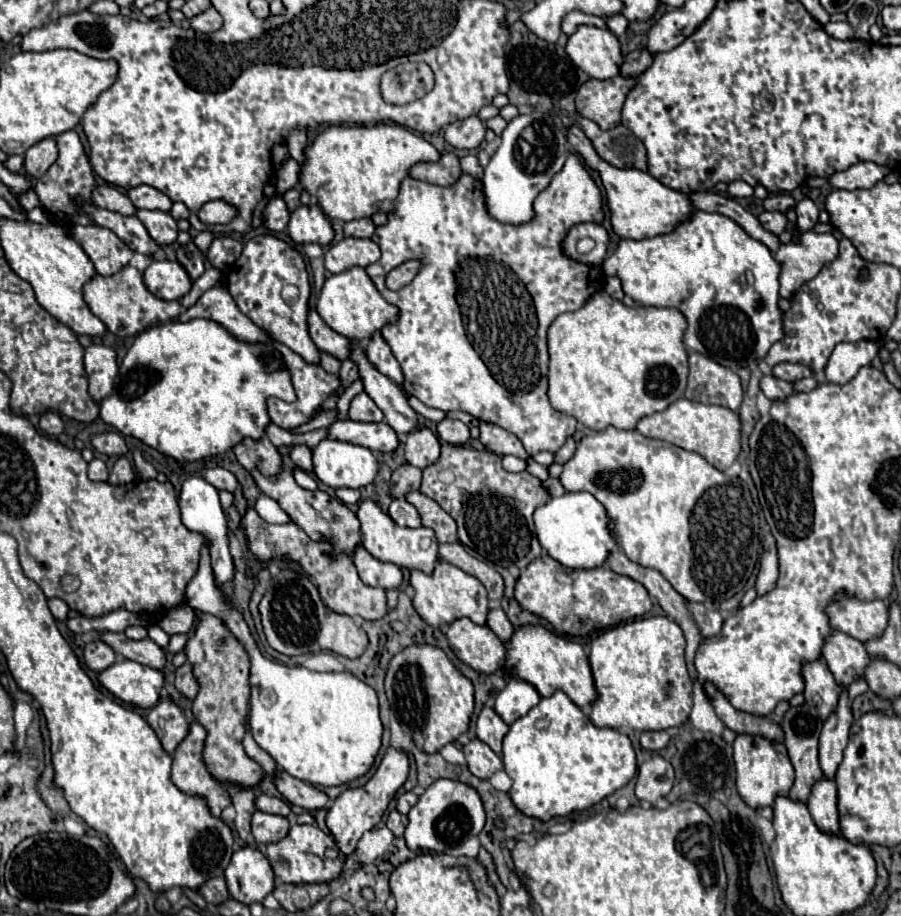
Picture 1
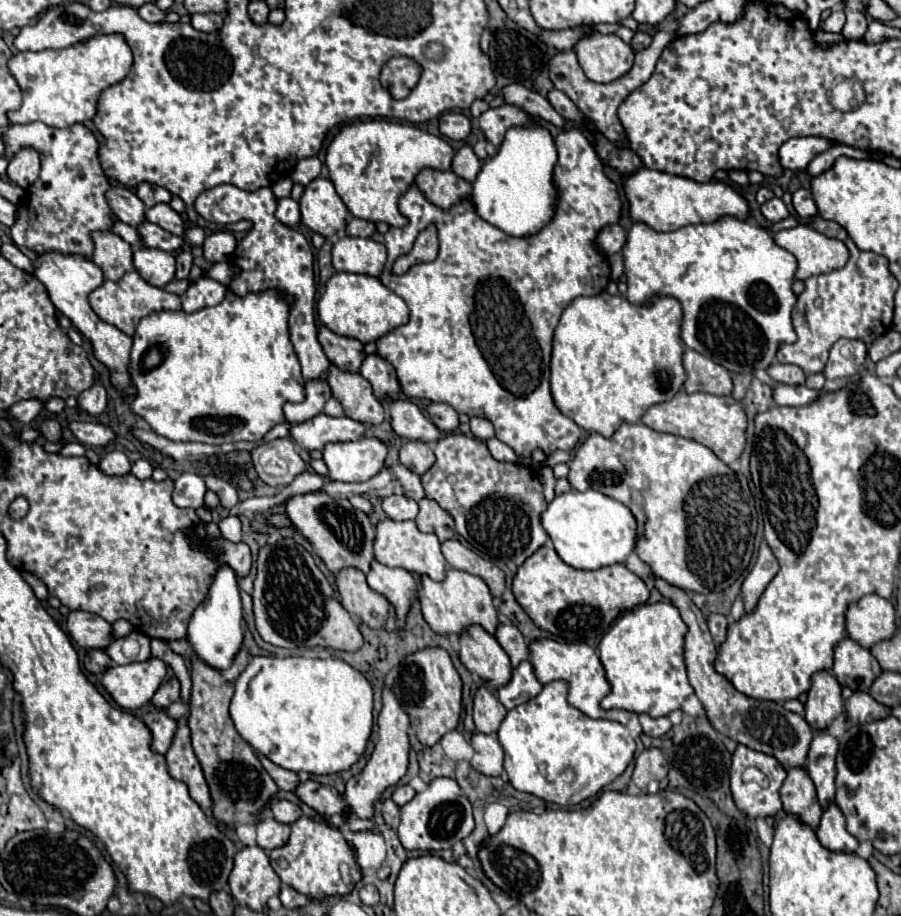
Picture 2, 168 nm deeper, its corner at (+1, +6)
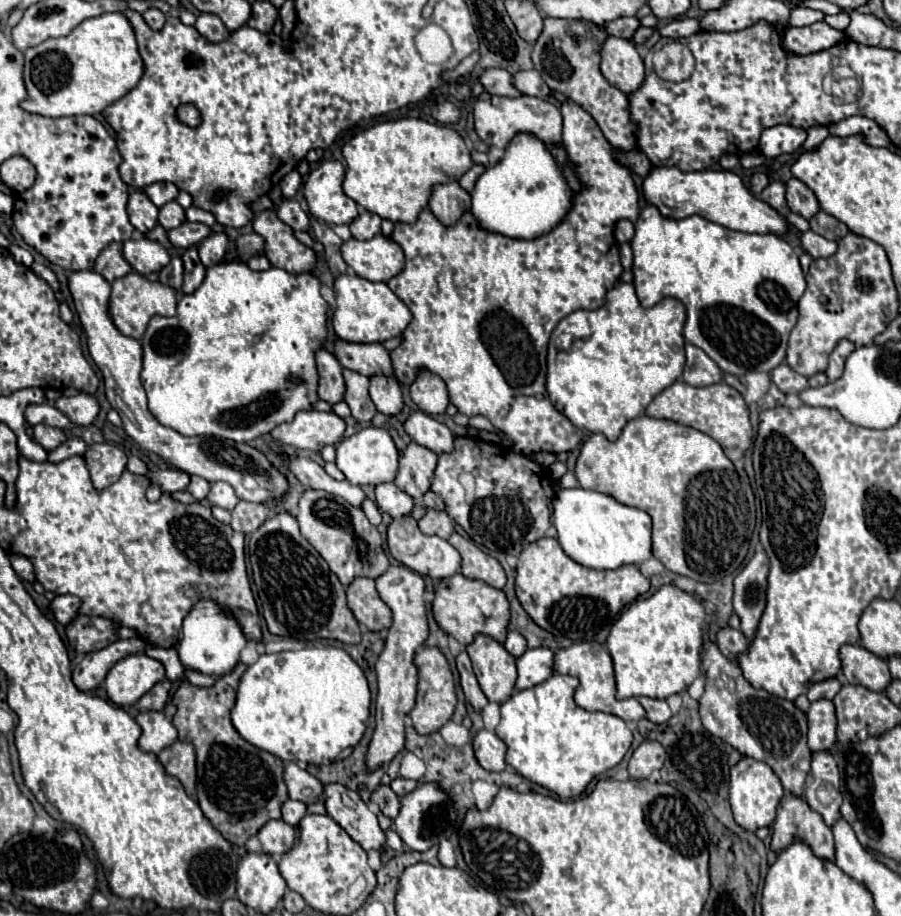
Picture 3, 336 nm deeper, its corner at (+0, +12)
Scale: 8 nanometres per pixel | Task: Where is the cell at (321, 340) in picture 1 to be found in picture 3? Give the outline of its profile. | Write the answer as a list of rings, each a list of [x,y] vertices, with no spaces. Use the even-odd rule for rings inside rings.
[[[336,338],[334,356],[344,368],[354,370],[358,374],[394,376],[388,350],[384,350],[382,344],[360,344],[360,342],[346,342],[342,338]]]

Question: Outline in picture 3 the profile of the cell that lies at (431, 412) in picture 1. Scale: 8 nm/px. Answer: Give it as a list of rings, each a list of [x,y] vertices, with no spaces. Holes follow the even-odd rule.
[[[376,374],[370,378],[370,398],[382,414],[398,414],[402,410],[402,390],[392,376]]]

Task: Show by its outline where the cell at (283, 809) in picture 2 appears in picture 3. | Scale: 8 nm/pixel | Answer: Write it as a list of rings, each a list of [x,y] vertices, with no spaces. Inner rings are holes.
[[[286,800],[284,806],[282,806],[282,820],[288,822],[290,826],[296,826],[302,816],[306,814],[306,804],[304,802],[298,802],[298,800]]]

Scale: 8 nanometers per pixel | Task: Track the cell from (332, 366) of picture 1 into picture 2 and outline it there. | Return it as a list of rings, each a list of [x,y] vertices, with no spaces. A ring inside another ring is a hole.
[[[331,366],[327,382],[331,386],[333,398],[341,402],[347,418],[365,426],[383,422],[385,410],[361,374],[341,372],[337,366]]]

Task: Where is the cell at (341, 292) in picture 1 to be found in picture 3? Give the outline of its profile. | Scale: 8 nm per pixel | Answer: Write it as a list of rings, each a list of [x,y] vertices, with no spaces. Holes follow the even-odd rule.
[[[342,274],[334,280],[334,296],[334,332],[348,342],[384,342],[400,336],[412,320],[408,306],[388,288],[386,282],[370,282],[356,274]]]

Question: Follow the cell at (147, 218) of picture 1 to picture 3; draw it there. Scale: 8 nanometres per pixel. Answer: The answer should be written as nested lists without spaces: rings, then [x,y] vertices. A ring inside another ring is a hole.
[[[172,200],[172,202],[168,202],[168,204],[164,204],[164,206],[160,208],[158,222],[160,222],[166,230],[170,230],[170,228],[178,228],[184,220],[186,220],[186,216],[184,216],[184,208],[182,208],[176,200]]]

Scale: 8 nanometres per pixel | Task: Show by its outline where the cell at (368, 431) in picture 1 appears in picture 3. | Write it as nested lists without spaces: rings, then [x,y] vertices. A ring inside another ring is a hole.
[[[300,410],[292,422],[284,422],[276,426],[270,434],[274,440],[298,448],[298,450],[322,450],[326,444],[338,444],[346,432],[346,422],[334,412],[318,412],[318,410]]]

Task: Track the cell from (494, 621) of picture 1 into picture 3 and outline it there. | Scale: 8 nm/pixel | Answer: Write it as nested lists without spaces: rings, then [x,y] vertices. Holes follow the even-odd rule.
[[[508,630],[504,646],[506,646],[506,650],[508,650],[512,656],[518,658],[518,656],[522,656],[522,652],[526,652],[526,638],[524,638],[520,632],[516,632],[516,630]]]

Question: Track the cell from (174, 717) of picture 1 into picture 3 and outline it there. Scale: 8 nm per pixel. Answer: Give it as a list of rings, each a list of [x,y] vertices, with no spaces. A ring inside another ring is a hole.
[[[146,710],[136,716],[138,726],[142,728],[142,736],[138,740],[140,748],[144,752],[160,752],[168,748],[172,742],[176,742],[176,728],[174,724],[164,716],[164,712]]]

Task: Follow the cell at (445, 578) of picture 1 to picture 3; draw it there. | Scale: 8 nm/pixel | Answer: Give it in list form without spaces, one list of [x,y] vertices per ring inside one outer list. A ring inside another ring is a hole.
[[[460,572],[450,578],[438,580],[434,586],[436,586],[436,592],[432,602],[432,616],[446,634],[454,636],[462,644],[470,644],[474,640],[474,634],[486,634],[498,642],[506,638],[510,612],[508,612],[508,600],[502,590],[490,588],[482,580],[466,578]]]

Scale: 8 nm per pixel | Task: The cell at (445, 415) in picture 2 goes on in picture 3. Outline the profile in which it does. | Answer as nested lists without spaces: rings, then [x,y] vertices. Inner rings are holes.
[[[426,370],[420,372],[416,382],[410,386],[410,396],[426,414],[444,414],[450,404],[446,384]]]

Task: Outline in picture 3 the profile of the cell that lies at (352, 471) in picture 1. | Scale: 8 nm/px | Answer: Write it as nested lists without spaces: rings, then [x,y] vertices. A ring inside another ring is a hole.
[[[368,426],[360,432],[356,432],[350,438],[344,438],[340,444],[336,444],[336,466],[342,470],[346,480],[352,484],[382,484],[392,482],[396,478],[398,470],[398,450],[390,438],[390,434],[384,428]]]

